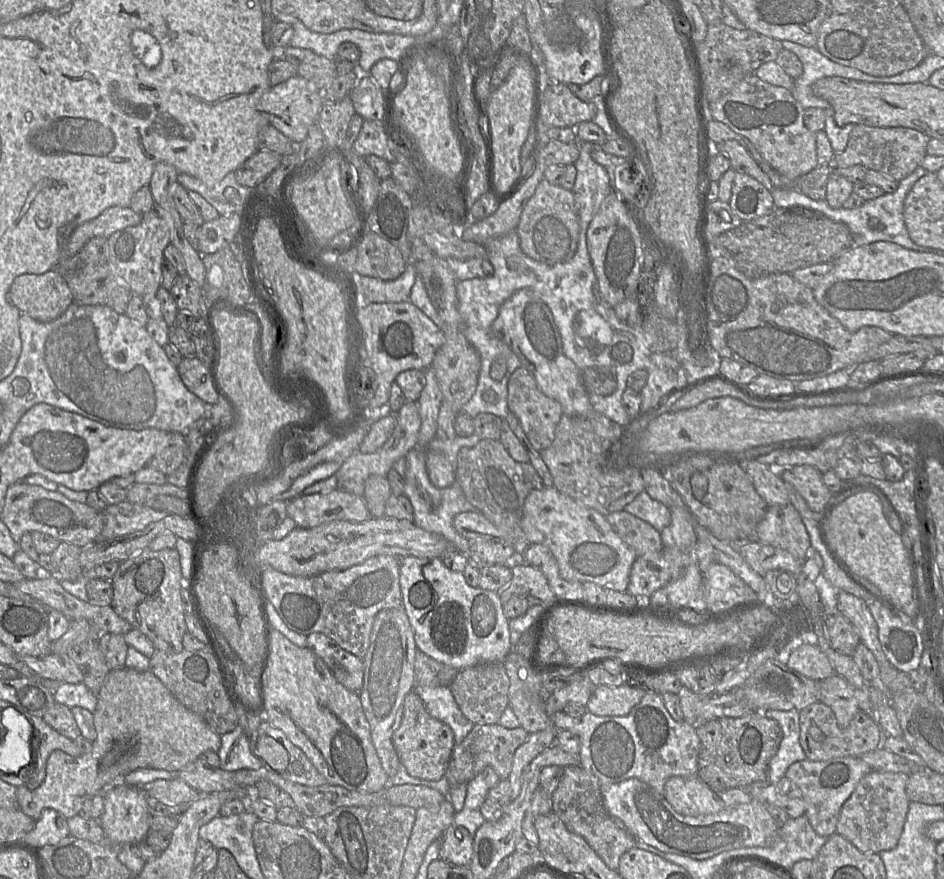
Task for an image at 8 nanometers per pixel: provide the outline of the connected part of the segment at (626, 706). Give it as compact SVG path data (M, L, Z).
M623 684L617 687L599 685L593 688L586 711L596 716L625 716L637 705L645 691Z

